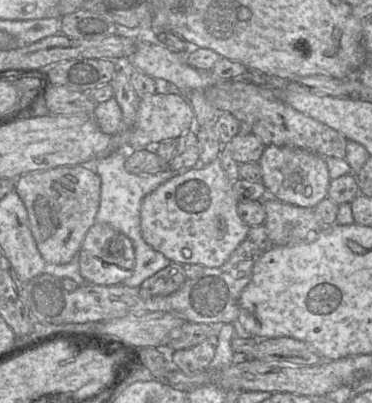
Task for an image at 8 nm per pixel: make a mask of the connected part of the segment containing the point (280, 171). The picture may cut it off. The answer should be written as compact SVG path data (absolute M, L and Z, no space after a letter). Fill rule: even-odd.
M266 146L258 161L267 193L283 203L312 208L328 195L330 176L324 158L309 150L291 146Z

